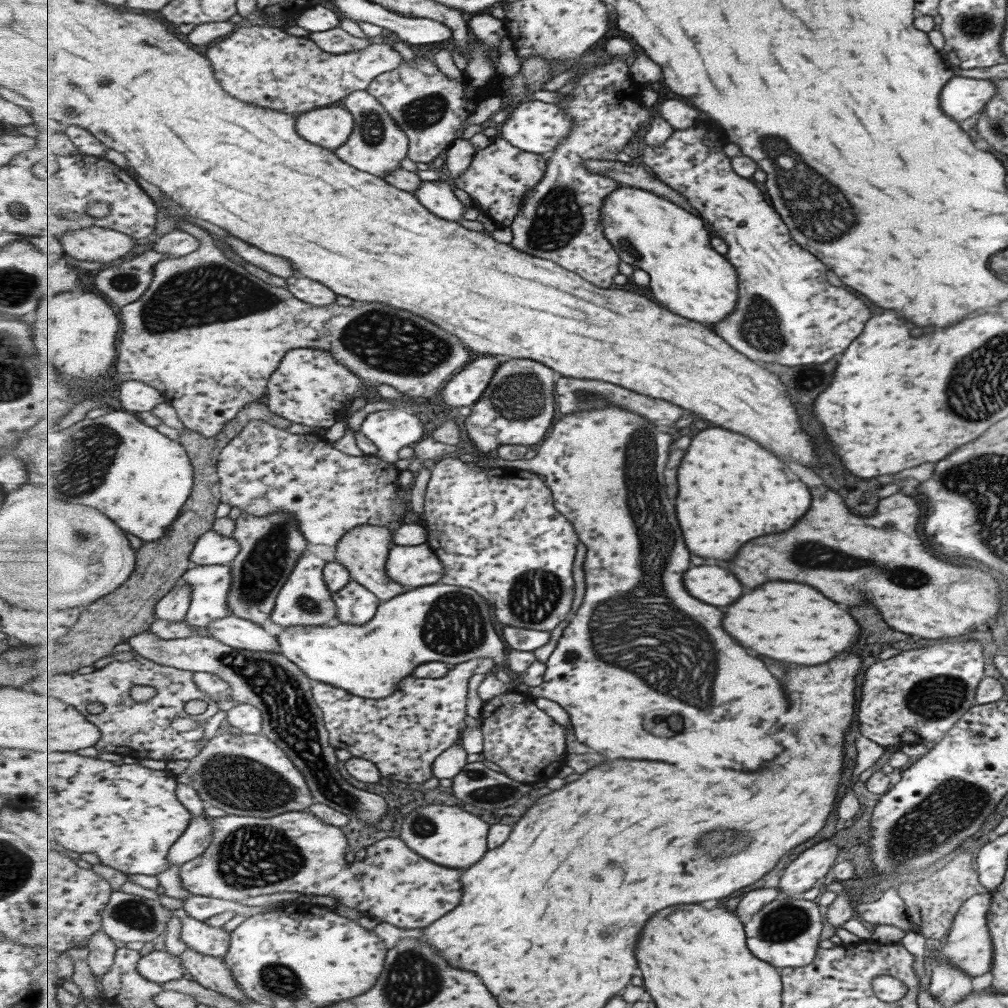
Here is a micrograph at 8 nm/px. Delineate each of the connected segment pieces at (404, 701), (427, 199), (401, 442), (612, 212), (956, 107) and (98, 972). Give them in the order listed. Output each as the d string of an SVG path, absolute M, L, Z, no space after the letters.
M481 657L452 666L444 678L408 677L399 684L393 696L377 700L361 698L343 688L319 682L312 691L324 711L333 747L374 762L388 784L416 787L434 777L437 757L459 743L463 729L467 727L469 678L490 674L495 663L491 657Z
M440 180L435 182L424 181L422 188L417 190L415 195L420 202L425 205L433 214L445 220L459 222L463 220L467 207L457 196L455 196L455 186Z
M405 408L373 412L361 424L361 433L379 448L377 456L390 463L399 460L401 448L423 440L430 430L421 415Z
M623 186L610 195L601 211L605 235L617 249L622 261L651 275L653 296L667 310L703 324L719 324L737 310L741 298L739 273L724 254L711 246L709 230L700 216L693 216L685 207L653 192L629 186Z
M953 76L941 88L941 108L945 115L961 122L975 116L995 96L995 83L989 79Z
M103 928L97 930L91 938L87 940L89 957L87 961L95 976L103 976L111 970L115 964L115 954L119 948L113 939L104 931Z

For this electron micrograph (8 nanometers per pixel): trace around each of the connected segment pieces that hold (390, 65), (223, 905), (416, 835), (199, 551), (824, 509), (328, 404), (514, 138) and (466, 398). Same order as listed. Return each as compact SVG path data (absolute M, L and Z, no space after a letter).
M267 25L239 26L232 34L209 44L205 54L227 93L287 114L326 107L353 92L367 90L379 74L395 70L403 62L401 53L389 44L373 43L359 52L331 54L309 36L293 36Z
M193 894L187 901L183 901L183 908L189 916L203 922L227 911L235 911L237 914L251 916L275 910L275 908L267 908L267 906L246 906L237 901L225 901Z
M419 806L415 812L407 814L401 824L400 837L417 854L449 866L449 868L471 868L475 866L487 852L487 836L489 836L489 822L481 820L475 814L465 812L459 806Z
M215 530L203 534L192 552L193 564L227 565L235 561L241 552L241 543L233 536L225 536Z
M815 486L813 510L805 514L803 522L799 522L795 530L749 542L749 546L741 550L741 558L737 558L737 562L731 562L729 568L749 588L759 588L773 580L793 580L817 586L817 590L821 590L821 594L829 594L833 602L841 602L847 606L871 604L883 616L883 622L897 632L915 634L919 638L951 638L969 634L979 625L985 625L985 621L993 617L999 609L997 582L981 570L969 566L955 566L935 558L915 532L918 514L919 508L913 498L893 494L879 500L879 508L875 508L872 517L859 518L847 512L837 492L827 490L825 486Z
M299 348L297 352L289 352L279 370L273 372L264 401L274 416L285 417L297 424L326 429L337 424L363 385L363 380L345 364L337 362L331 352Z
M531 100L521 102L510 110L508 119L497 126L499 137L509 140L513 146L534 154L549 156L570 134L573 119L559 104Z
M484 355L474 359L472 363L445 384L441 390L444 402L454 412L459 407L472 408L489 388L497 368L505 360L497 355Z

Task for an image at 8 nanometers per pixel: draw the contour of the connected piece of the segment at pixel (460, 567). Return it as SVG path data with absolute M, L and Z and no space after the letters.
M443 457L434 465L431 470L431 476L427 484L424 497L424 523L427 530L427 542L431 545L431 549L439 555L441 563L445 567L445 575L441 578L441 583L449 583L455 586L465 586L476 590L487 598L491 605L494 606L495 617L497 621L504 626L513 626L518 628L527 628L533 630L542 630L543 632L551 632L555 630L561 622L567 620L567 616L573 610L573 598L575 598L575 580L573 580L573 566L575 566L575 554L577 554L577 546L579 546L580 535L577 534L573 522L569 522L569 518L565 518L560 510L557 510L556 503L551 487L540 476L529 472L528 470L517 470L513 468L489 468L483 469L475 466L471 462L465 463L459 457Z

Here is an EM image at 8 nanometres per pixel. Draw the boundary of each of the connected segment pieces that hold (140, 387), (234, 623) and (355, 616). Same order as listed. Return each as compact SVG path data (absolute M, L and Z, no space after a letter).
M134 380L122 381L119 398L125 410L136 413L153 410L155 406L167 402L160 390L145 382Z
M235 615L213 622L209 627L203 628L203 634L217 638L235 649L282 654L279 636L267 632L263 626L251 620Z
M353 580L332 595L340 612L339 624L351 626L362 626L371 622L382 602L373 591Z

